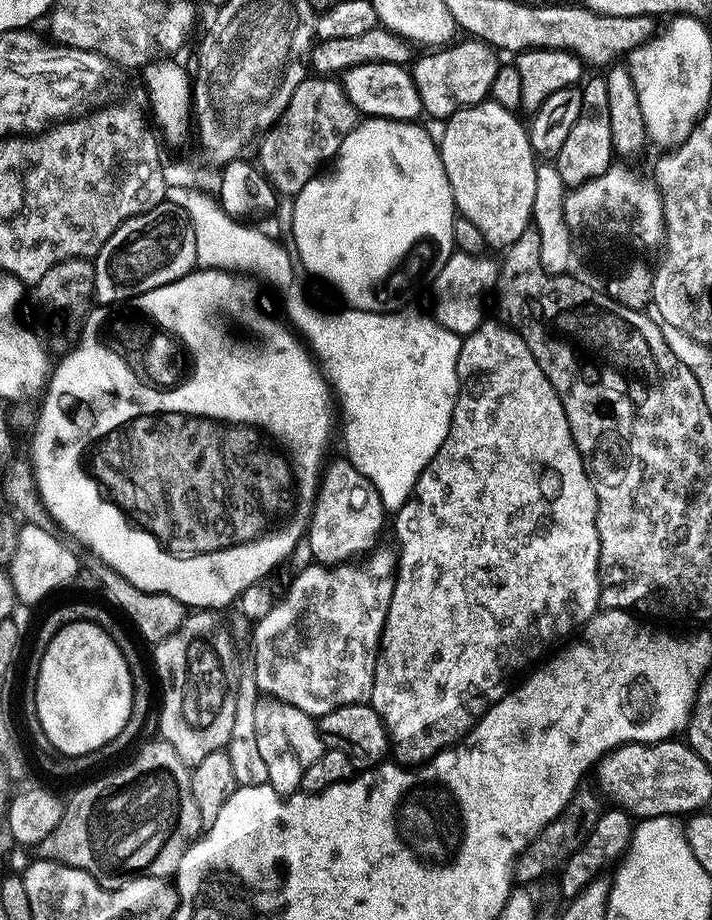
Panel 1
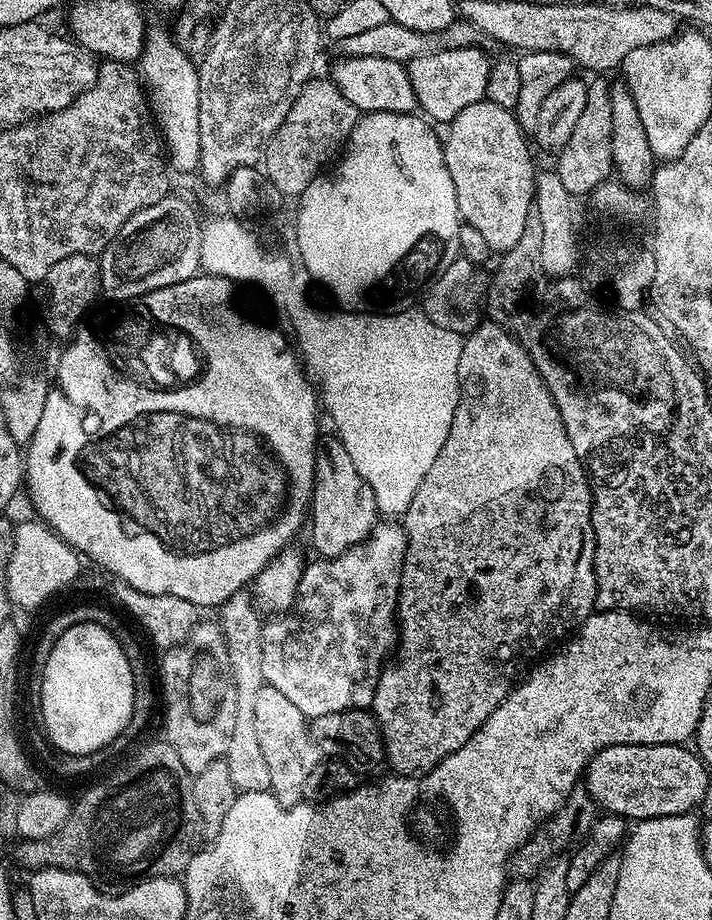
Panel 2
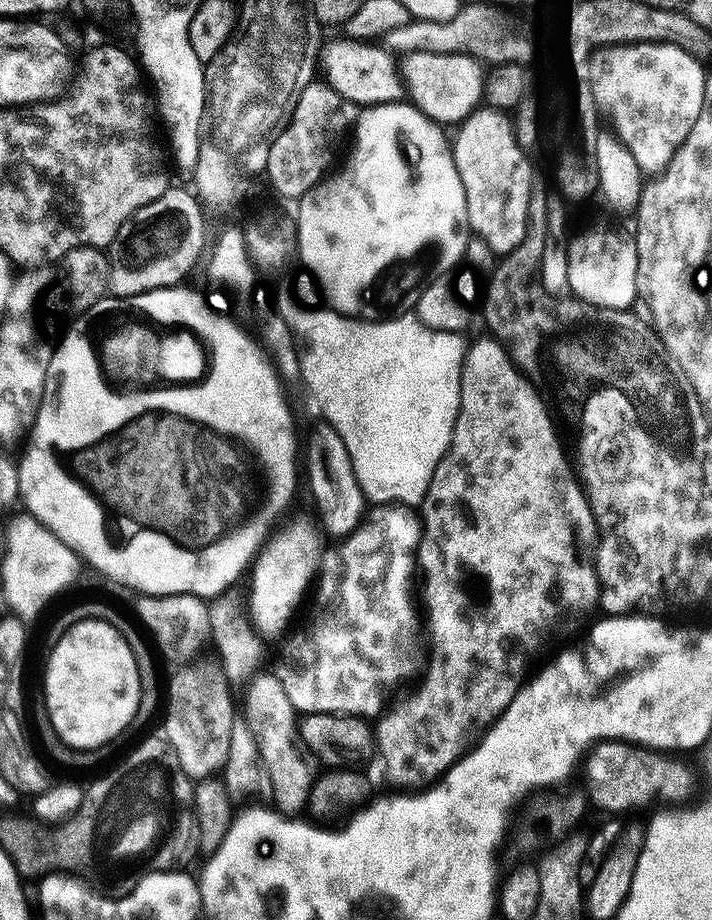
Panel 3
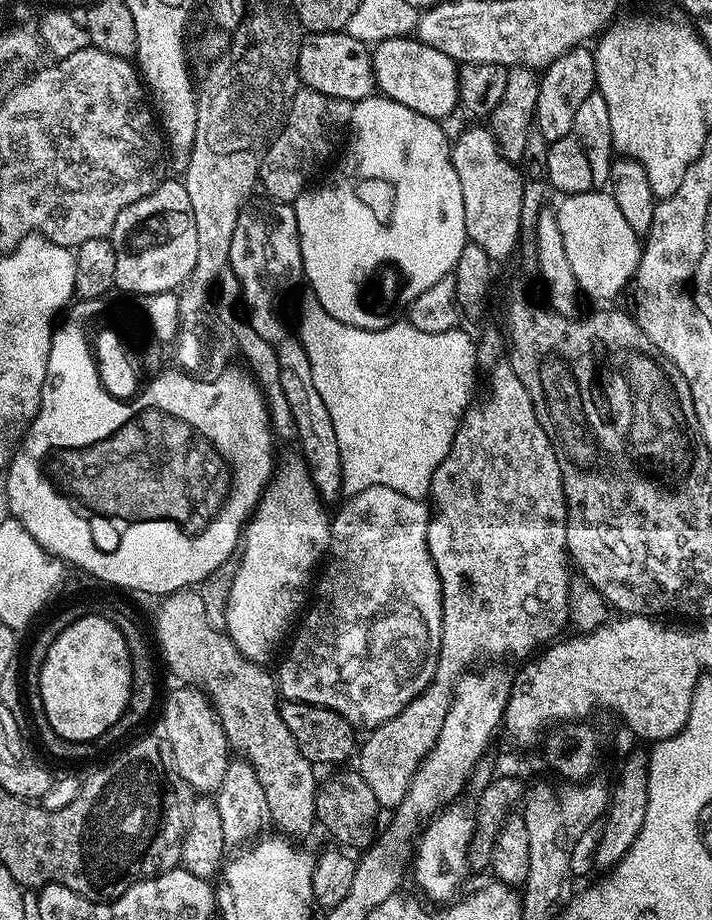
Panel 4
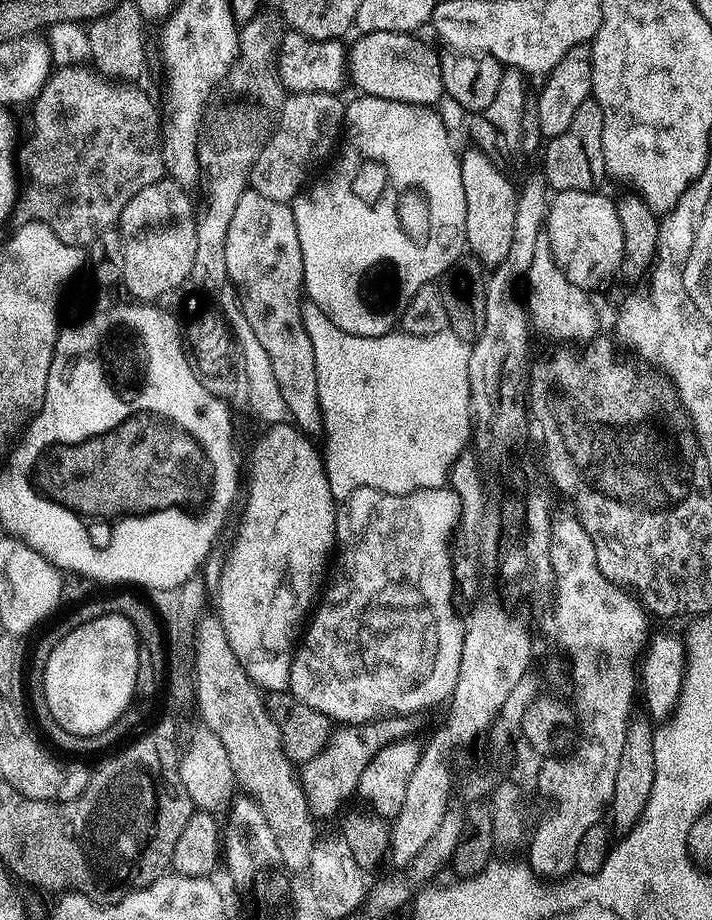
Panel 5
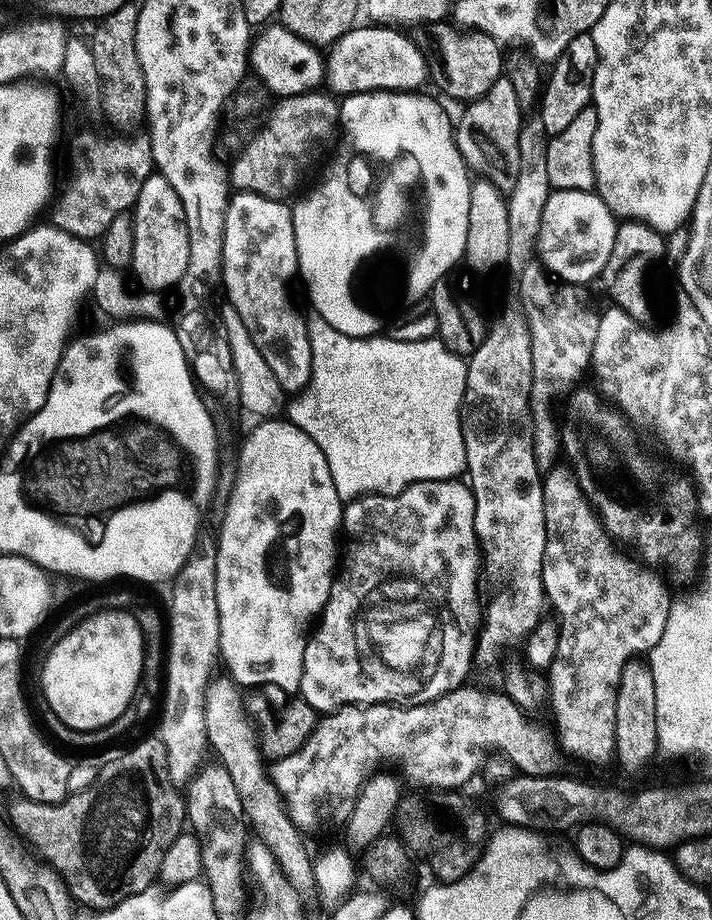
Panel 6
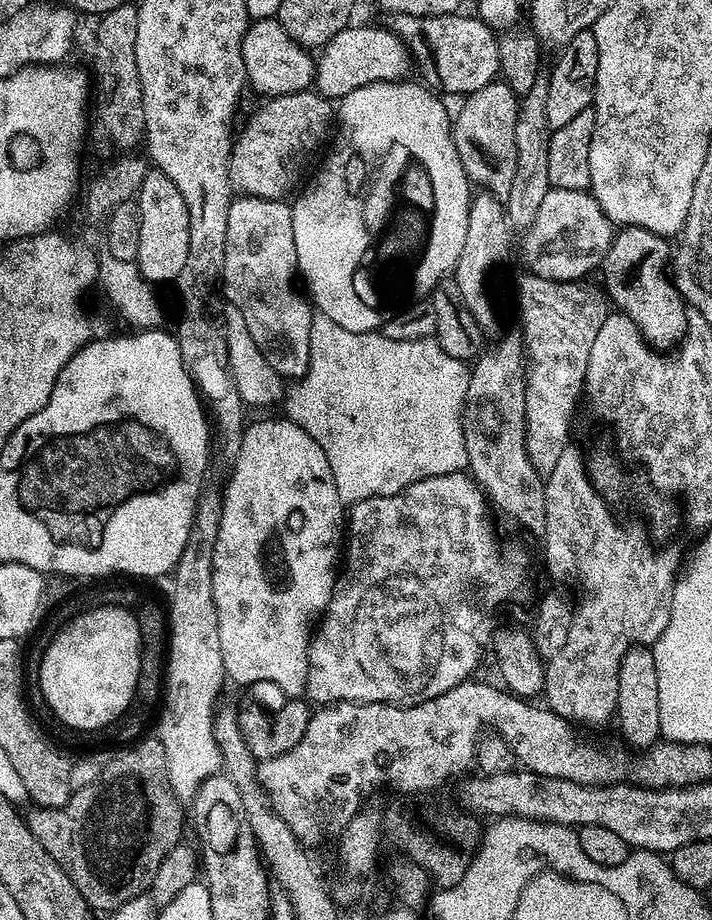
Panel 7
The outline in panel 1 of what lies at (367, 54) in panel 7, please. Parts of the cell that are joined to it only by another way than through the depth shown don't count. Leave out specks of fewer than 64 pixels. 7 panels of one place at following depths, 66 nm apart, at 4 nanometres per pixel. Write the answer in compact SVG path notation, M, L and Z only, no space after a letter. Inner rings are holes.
M464 38L461 44L449 43L411 65L412 80L420 95L420 107L425 113L439 118L453 116L459 108L468 108L489 99L492 83L502 63L497 49L485 40ZM497 56L497 57L496 57ZM417 63L417 64L416 64ZM416 64L416 65L415 65Z

